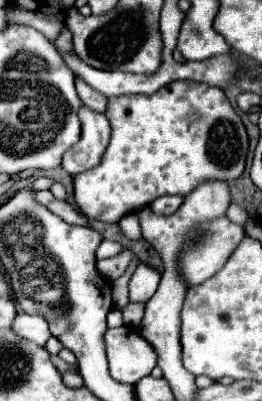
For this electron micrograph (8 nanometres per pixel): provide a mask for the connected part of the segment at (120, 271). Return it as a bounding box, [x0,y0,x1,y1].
[98,249,134,281]

